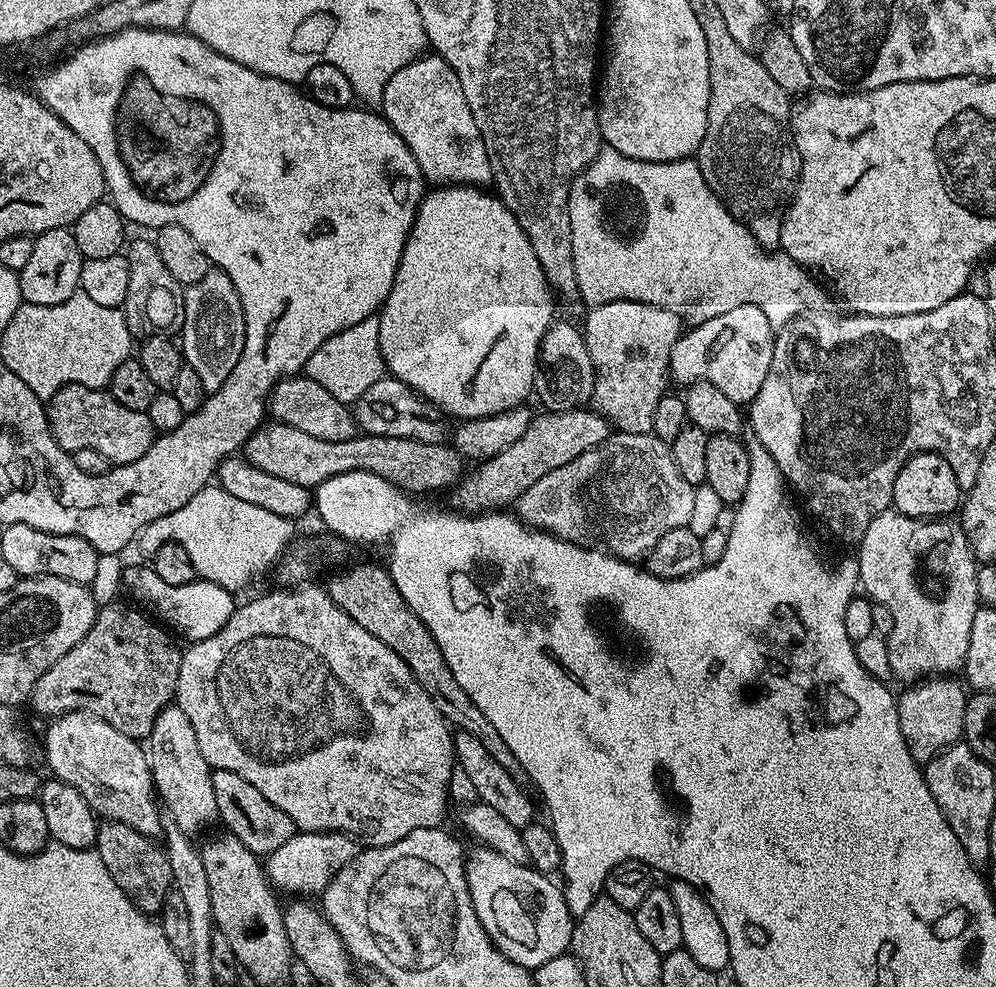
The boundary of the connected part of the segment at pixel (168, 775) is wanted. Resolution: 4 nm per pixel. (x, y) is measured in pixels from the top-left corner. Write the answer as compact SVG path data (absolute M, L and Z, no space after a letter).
M169 706L158 714L154 730L146 737L146 755L152 771L152 781L156 786L156 795L170 815L171 823L177 824L183 832L196 834L199 828L207 824L216 824L218 802L214 802L214 769L202 758L202 749L198 746L198 734L190 726L190 718L182 710Z

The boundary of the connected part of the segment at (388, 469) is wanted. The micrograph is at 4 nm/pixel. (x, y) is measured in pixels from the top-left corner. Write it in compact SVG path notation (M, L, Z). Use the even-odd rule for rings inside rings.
M275 422L261 424L260 429L249 438L246 445L246 459L254 466L258 466L258 470L274 474L274 478L286 478L286 482L298 482L298 486L309 490L316 489L322 482L338 474L369 472L378 474L380 478L386 478L386 482L398 486L403 492L420 494L416 492L455 489L466 475L464 457L459 456L448 442L435 444L418 442L418 438L382 438L367 434L346 438L346 442L326 442L294 426Z

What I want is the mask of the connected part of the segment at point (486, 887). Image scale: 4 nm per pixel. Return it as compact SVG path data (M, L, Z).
M476 846L467 853L468 889L474 902L474 910L478 914L478 922L486 930L489 940L496 943L496 949L506 958L518 962L526 969L542 966L550 958L558 958L569 951L572 942L572 925L574 918L566 906L563 887L556 884L551 875L537 872L528 864L510 862L510 858L502 858L494 850Z

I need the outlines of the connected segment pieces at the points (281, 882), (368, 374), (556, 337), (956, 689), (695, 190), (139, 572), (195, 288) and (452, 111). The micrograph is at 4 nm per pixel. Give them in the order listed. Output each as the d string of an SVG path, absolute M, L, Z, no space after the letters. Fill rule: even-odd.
M297 831L285 844L278 846L266 858L266 871L273 889L281 893L293 892L296 898L316 898L330 886L330 882L362 851L355 836L344 832ZM316 896L316 897L312 897Z
M375 315L332 335L324 340L322 346L307 360L305 375L325 387L334 398L338 398L344 404L354 404L358 397L386 374L381 343L378 342L379 329L380 319Z
M553 319L540 343L540 357L536 363L534 396L540 399L539 407L549 412L583 408L591 401L593 390L594 366L590 362L590 350L586 350L583 331L568 320Z
M936 674L913 683L904 693L899 693L896 701L898 710L898 726L902 726L902 738L916 759L923 766L929 764L943 748L957 743L964 735L964 719L966 718L966 702L969 693L959 679L948 674Z
M607 146L601 147L599 154L584 167L583 172L577 174L576 179L572 182L571 188L568 189L568 213L570 214L570 230L572 231L572 245L574 246L574 274L576 275L578 290L580 291L579 299L581 301L585 300L585 305L588 306L605 304L611 300L637 300L643 304L653 304L655 308L670 310L687 321L689 325L695 326L706 322L710 318L718 318L718 314L726 314L726 310L734 310L734 306L749 304L750 306L758 306L758 310L762 310L762 314L766 314L766 318L770 318L770 322L774 326L783 326L789 324L795 316L799 316L801 312L805 311L806 306L815 305L812 303L820 296L820 288L811 280L813 277L810 275L809 269L800 267L800 265L793 262L789 256L784 255L783 251L765 250L765 248L749 234L748 227L741 224L740 221L729 212L728 207L710 190L710 186L706 186L706 178L702 178L702 170L695 159L692 158L687 160L675 160L674 162L642 162L634 158L626 158L626 154L618 154L618 150L614 150L613 148Z
M150 566L125 567L120 574L120 583L123 591L128 591L133 596L131 599L145 613L151 614L161 625L171 629L177 637L185 636L185 641L188 642L205 640L218 634L218 630L222 630L226 622L230 622L232 613L238 607L237 601L232 601L235 600L233 593L214 582L197 578L186 586L170 586L167 582L162 582L162 578L158 578L158 574Z
M210 268L205 278L185 287L183 326L180 331L181 355L185 365L197 374L207 393L216 392L230 376L230 371L234 370L235 363L242 356L245 338L242 302L228 274Z
M422 54L414 62L402 66L390 82L384 87L384 103L382 115L394 126L394 130L410 146L410 154L418 162L425 181L432 186L488 186L492 184L490 158L486 154L486 142L482 142L482 134L478 130L478 122L474 122L474 113L466 103L466 94L462 94L462 82L458 82L458 74L438 54Z

